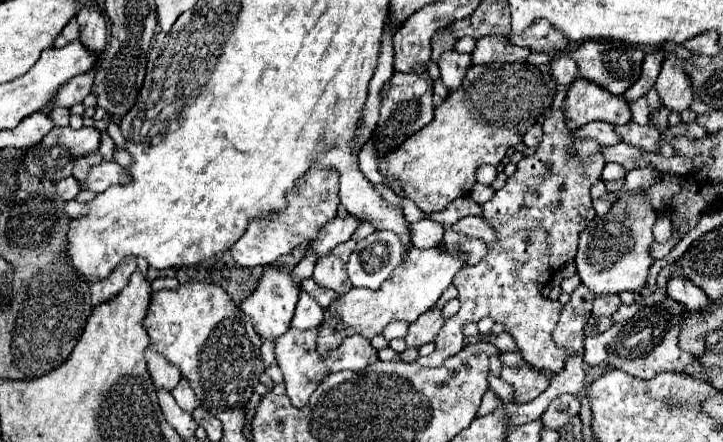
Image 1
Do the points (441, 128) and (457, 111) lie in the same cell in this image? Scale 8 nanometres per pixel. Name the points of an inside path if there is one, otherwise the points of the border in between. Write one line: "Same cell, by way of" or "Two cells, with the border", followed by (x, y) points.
Same cell, by way of (452, 123)

